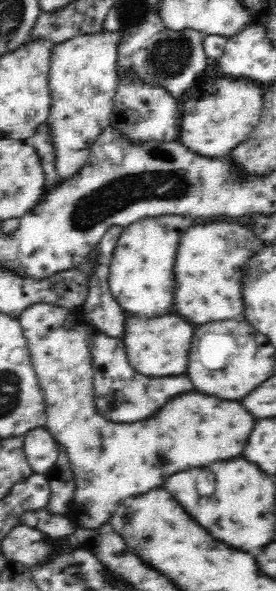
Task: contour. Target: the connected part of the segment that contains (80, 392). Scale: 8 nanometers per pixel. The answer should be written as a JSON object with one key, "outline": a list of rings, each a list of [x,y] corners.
{"outline":[[[37,303],[26,308],[19,316],[19,322],[24,330],[25,338],[28,342],[29,350],[31,350],[32,363],[36,369],[36,375],[40,382],[40,390],[44,394],[44,402],[46,403],[46,416],[47,424],[45,429],[49,431],[51,437],[58,443],[58,445],[66,451],[66,456],[70,461],[70,469],[73,470],[76,480],[76,488],[74,490],[73,502],[70,504],[70,517],[77,523],[78,526],[86,527],[88,529],[99,528],[101,524],[109,521],[109,515],[114,512],[123,500],[126,500],[129,496],[135,496],[139,494],[145,494],[157,486],[161,486],[171,474],[177,474],[181,470],[187,470],[187,468],[193,468],[193,466],[207,466],[215,460],[231,460],[231,458],[237,458],[241,456],[243,448],[247,446],[247,440],[251,436],[251,430],[255,426],[255,418],[239,404],[239,402],[229,402],[229,400],[219,400],[219,398],[213,398],[213,396],[205,396],[205,394],[197,394],[197,392],[187,392],[187,394],[181,394],[177,398],[173,398],[169,404],[165,404],[165,408],[155,414],[153,418],[149,420],[143,420],[143,422],[134,423],[116,423],[109,419],[106,419],[101,413],[97,413],[95,409],[95,393],[93,388],[94,368],[92,361],[92,354],[89,346],[90,332],[87,325],[83,321],[79,321],[76,314],[70,312],[69,309],[50,305],[47,303]]]}

